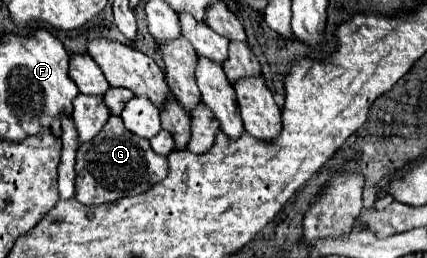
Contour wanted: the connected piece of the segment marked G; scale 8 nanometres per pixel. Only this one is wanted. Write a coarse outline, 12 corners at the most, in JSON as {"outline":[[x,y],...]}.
{"outline":[[120,117],[76,155],[84,205],[140,195],[168,159]]}

